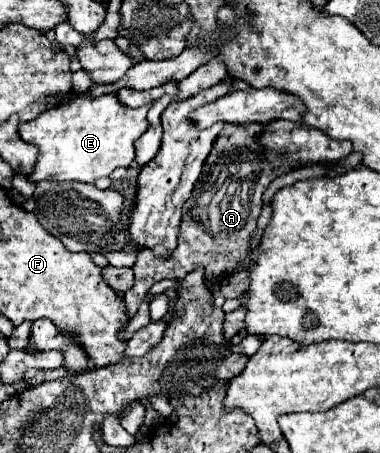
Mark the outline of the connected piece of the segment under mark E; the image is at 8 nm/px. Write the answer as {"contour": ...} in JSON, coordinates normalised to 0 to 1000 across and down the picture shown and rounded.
{"contour":[[[226,208],[195,212],[184,225],[105,252],[100,260],[63,269],[47,278],[47,296],[58,309],[100,322],[100,349],[89,375],[74,397],[200,397],[242,406],[253,393],[289,389],[295,375],[326,366],[337,371],[353,353],[347,318],[389,287],[389,252],[395,234],[374,238],[332,238],[311,225],[300,208],[232,216]]]}

